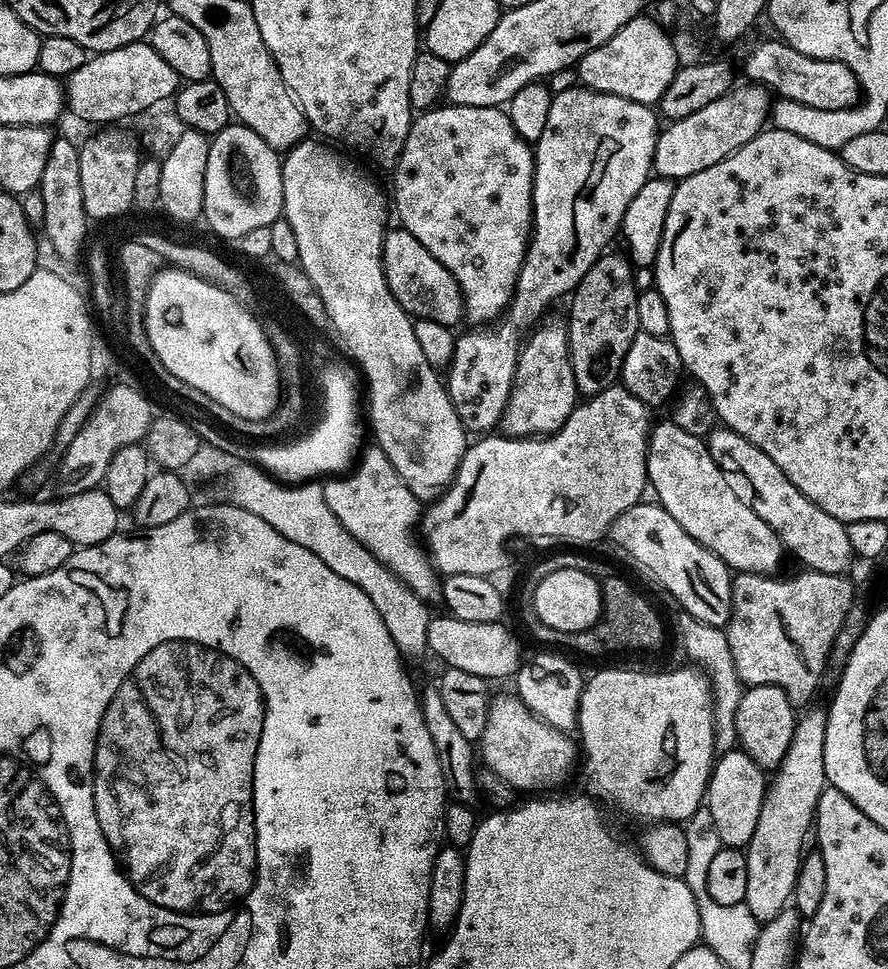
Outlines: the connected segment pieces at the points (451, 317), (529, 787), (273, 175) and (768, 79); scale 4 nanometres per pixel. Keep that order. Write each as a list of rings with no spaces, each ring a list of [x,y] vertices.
[[[392,226],[384,233],[384,245],[382,246],[382,266],[384,277],[390,286],[390,294],[406,310],[409,316],[416,320],[433,320],[439,324],[456,326],[464,316],[464,295],[460,289],[460,283],[404,228]]]
[[[509,694],[500,696],[491,701],[488,706],[488,717],[486,726],[482,730],[478,741],[478,756],[481,761],[498,778],[502,778],[508,783],[509,788],[528,792],[524,794],[534,794],[538,788],[548,790],[548,788],[559,782],[571,768],[572,763],[578,760],[578,744],[575,739],[567,732],[559,732],[554,726],[550,726],[545,720],[539,720],[530,709],[520,701],[519,696]]]
[[[229,122],[211,137],[206,158],[202,216],[222,239],[235,242],[247,231],[256,230],[258,226],[269,228],[281,219],[284,210],[281,163],[277,149],[258,138],[258,134],[245,124]]]
[[[764,40],[748,56],[744,72],[749,81],[771,90],[781,100],[793,100],[814,110],[842,110],[855,108],[862,99],[860,83],[855,74],[837,60],[810,58],[804,52],[794,50],[785,40]]]

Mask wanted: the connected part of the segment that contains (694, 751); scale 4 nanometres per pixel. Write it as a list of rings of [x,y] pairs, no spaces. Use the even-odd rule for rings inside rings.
[[[695,666],[672,668],[669,672],[631,672],[628,668],[604,668],[591,677],[587,677],[580,695],[580,713],[578,715],[578,744],[582,749],[584,776],[588,779],[588,788],[596,796],[617,804],[624,812],[637,816],[643,822],[685,822],[698,808],[705,803],[708,790],[708,779],[712,776],[714,753],[714,730],[712,729],[712,687],[701,669]]]

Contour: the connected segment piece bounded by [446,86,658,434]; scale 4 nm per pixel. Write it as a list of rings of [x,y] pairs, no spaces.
[[[577,86],[553,95],[550,114],[546,114],[546,130],[542,130],[542,138],[534,142],[536,169],[532,179],[532,230],[516,288],[499,319],[483,326],[469,327],[469,332],[456,336],[452,360],[446,369],[448,397],[469,433],[488,434],[499,423],[512,389],[522,337],[545,315],[544,308],[550,307],[559,296],[567,297],[575,292],[586,270],[611,245],[608,243],[612,235],[617,235],[626,206],[630,206],[630,198],[634,198],[650,178],[658,135],[656,120],[657,113],[649,105],[595,92],[592,88]]]

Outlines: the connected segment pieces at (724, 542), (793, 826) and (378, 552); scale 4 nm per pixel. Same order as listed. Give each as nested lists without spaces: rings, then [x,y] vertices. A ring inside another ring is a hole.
[[[665,418],[661,424],[653,423],[648,433],[646,470],[651,491],[652,488],[656,491],[655,499],[666,510],[666,514],[670,514],[670,518],[674,518],[674,522],[678,522],[678,526],[682,526],[682,530],[686,530],[686,534],[694,538],[694,542],[718,554],[718,558],[722,558],[722,562],[727,564],[729,569],[761,574],[777,571],[775,568],[779,566],[780,559],[786,556],[784,544],[778,534],[770,530],[770,526],[766,526],[766,522],[762,522],[758,514],[754,514],[752,507],[742,498],[738,498],[734,490],[730,490],[722,470],[714,462],[714,458],[710,458],[707,443],[699,435],[682,430],[671,418]]]
[[[823,711],[808,712],[796,721],[796,729],[790,738],[782,762],[774,770],[776,776],[767,781],[764,790],[764,801],[758,814],[758,824],[754,826],[754,834],[750,838],[747,848],[743,849],[746,858],[746,898],[744,904],[750,908],[754,918],[763,922],[774,918],[782,909],[789,907],[794,882],[798,878],[802,851],[805,849],[804,839],[809,839],[810,829],[816,819],[816,807],[822,790],[828,784],[828,775],[824,765],[824,751],[826,750],[826,716]]]
[[[378,446],[371,447],[359,453],[361,456],[360,461],[359,456],[355,461],[356,469],[354,464],[347,474],[323,481],[326,506],[330,506],[334,518],[338,518],[338,522],[342,522],[350,535],[362,542],[362,546],[370,550],[378,562],[385,564],[400,581],[410,586],[410,590],[414,590],[414,594],[418,594],[418,598],[422,598],[425,604],[435,605],[435,600],[437,603],[442,596],[442,580],[425,545],[418,539],[421,501],[408,489],[406,482],[402,482],[398,470],[394,470],[390,458],[386,458],[383,450]]]

